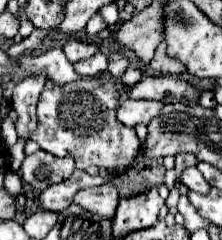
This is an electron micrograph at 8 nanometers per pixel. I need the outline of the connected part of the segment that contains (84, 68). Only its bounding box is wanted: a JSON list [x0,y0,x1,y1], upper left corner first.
[74,54,108,74]

